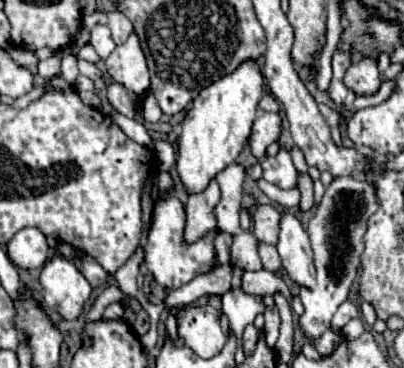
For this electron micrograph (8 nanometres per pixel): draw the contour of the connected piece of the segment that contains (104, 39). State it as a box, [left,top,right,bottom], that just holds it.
[90,26,116,60]

